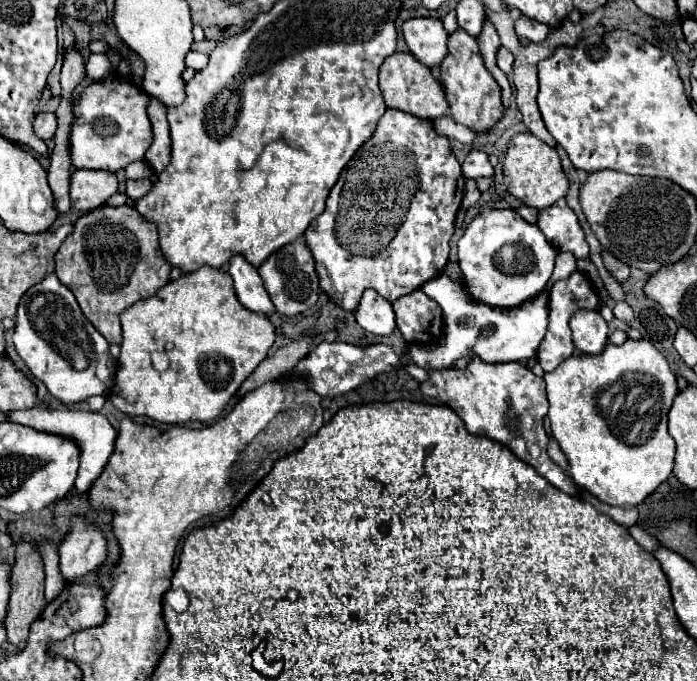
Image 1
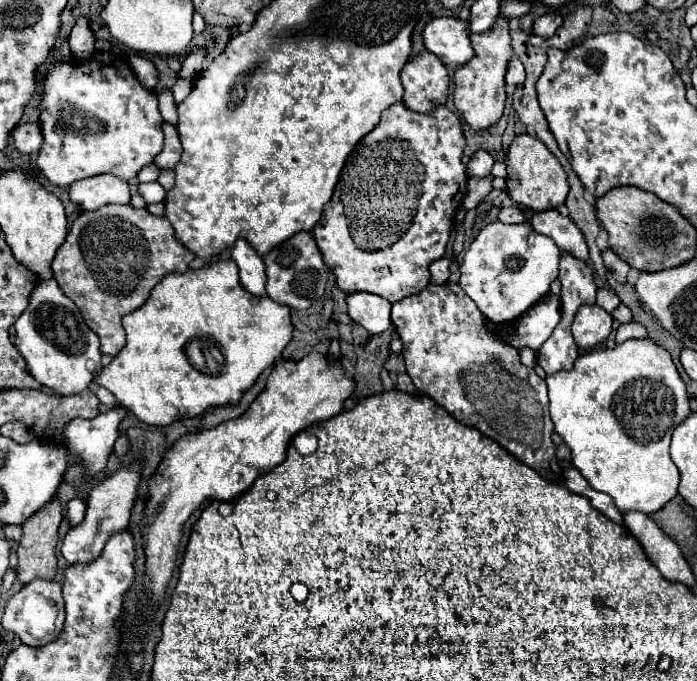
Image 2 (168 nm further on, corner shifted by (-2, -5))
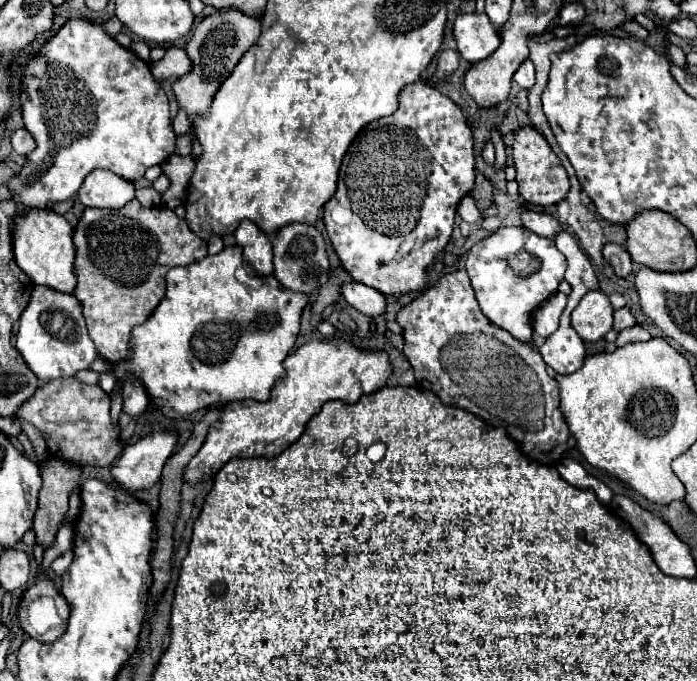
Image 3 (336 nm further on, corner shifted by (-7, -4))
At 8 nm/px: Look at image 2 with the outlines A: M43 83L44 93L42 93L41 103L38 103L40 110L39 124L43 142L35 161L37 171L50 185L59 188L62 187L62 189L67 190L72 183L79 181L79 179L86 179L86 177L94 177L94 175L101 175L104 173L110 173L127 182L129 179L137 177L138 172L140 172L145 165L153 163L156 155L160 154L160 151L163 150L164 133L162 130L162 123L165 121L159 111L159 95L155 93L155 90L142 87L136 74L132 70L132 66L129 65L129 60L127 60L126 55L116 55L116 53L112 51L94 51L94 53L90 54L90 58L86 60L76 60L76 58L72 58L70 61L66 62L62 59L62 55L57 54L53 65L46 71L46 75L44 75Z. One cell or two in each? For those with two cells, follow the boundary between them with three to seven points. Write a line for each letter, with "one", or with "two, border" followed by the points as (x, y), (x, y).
A: one

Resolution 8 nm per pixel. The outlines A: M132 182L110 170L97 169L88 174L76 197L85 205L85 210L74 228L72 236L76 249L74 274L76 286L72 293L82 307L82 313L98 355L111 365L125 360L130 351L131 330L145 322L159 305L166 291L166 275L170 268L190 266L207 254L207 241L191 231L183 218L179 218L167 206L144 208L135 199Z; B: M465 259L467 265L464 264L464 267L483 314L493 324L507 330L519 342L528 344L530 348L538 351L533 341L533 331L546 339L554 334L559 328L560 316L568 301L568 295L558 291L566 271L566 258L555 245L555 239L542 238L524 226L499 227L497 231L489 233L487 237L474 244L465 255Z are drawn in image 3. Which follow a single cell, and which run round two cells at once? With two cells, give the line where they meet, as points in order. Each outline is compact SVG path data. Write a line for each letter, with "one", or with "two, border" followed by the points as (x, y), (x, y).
A: two, border (134, 199), (117, 208), (85, 207)
B: two, border (557, 291), (544, 300), (531, 313), (531, 327), (534, 330)

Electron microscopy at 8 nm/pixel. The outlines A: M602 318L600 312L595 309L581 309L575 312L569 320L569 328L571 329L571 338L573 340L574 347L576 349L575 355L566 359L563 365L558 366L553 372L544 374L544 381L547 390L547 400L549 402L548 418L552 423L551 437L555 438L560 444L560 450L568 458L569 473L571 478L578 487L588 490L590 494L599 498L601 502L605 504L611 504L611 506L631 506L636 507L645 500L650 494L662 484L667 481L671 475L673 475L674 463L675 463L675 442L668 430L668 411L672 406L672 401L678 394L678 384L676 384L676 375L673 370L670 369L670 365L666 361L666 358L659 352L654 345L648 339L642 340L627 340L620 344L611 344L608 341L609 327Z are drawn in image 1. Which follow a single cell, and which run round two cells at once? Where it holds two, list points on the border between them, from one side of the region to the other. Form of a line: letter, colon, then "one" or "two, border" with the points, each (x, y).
A: two, border (608, 342), (601, 353), (594, 355), (577, 353)

